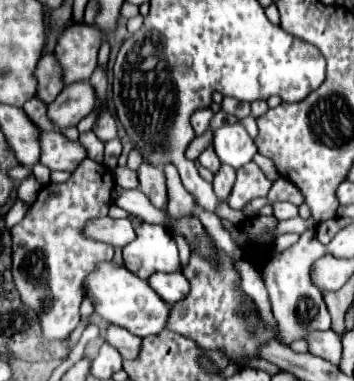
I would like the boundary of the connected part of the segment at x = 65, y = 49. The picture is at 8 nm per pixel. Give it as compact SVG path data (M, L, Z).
M74 24L60 36L54 54L60 60L66 84L90 78L98 64L100 38L100 30L88 24Z

